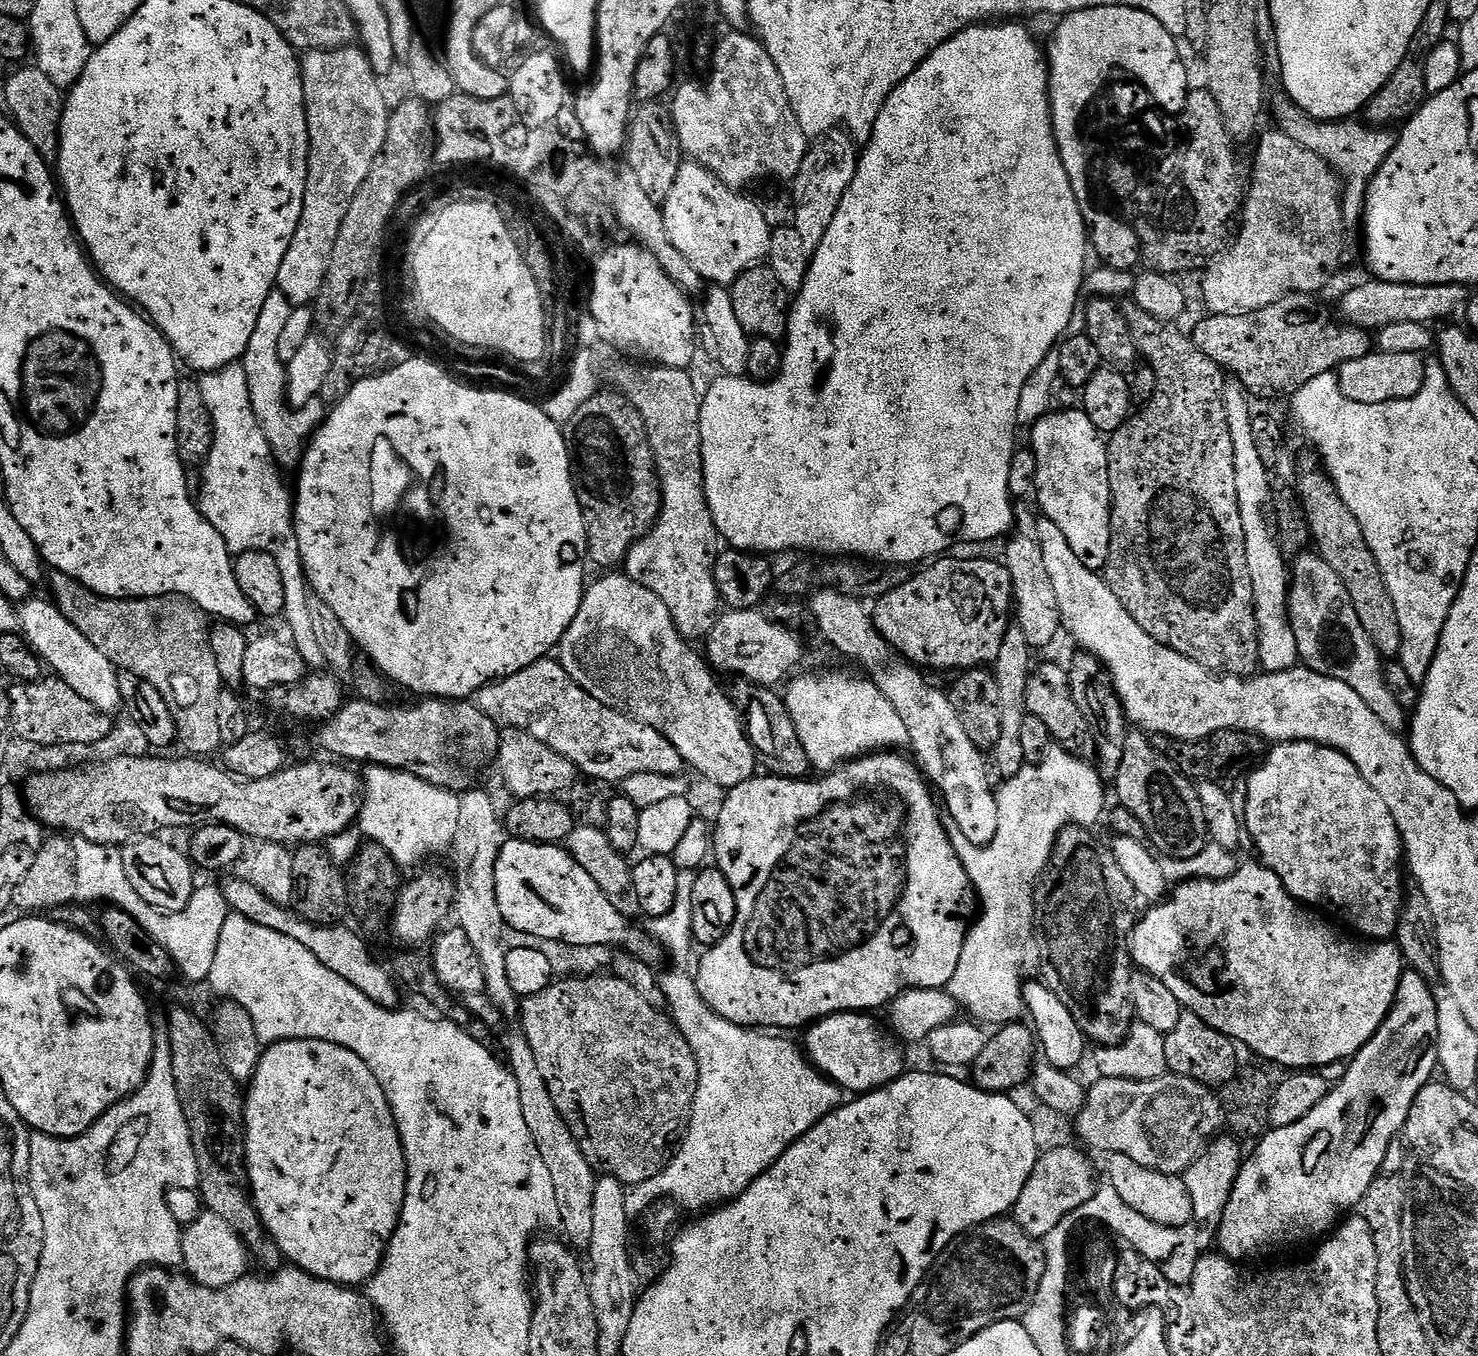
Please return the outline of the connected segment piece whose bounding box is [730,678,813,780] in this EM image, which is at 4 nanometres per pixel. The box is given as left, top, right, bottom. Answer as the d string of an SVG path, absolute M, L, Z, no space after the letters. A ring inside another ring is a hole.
M743 678L737 679L730 695L733 704L740 709L748 740L756 749L759 759L769 773L787 780L803 780L813 771L810 758L798 738L798 730L794 726L794 718L790 718L790 710L784 703L783 695L771 687L752 684Z

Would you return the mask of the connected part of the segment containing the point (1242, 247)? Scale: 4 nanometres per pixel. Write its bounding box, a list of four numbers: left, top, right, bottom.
[1202,132,1346,316]

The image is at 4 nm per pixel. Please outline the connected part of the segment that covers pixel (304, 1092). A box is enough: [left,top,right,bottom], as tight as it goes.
[242,1040,406,1286]

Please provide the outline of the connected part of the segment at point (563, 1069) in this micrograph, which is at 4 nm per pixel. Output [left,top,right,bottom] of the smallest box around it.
[518,974,698,1186]

